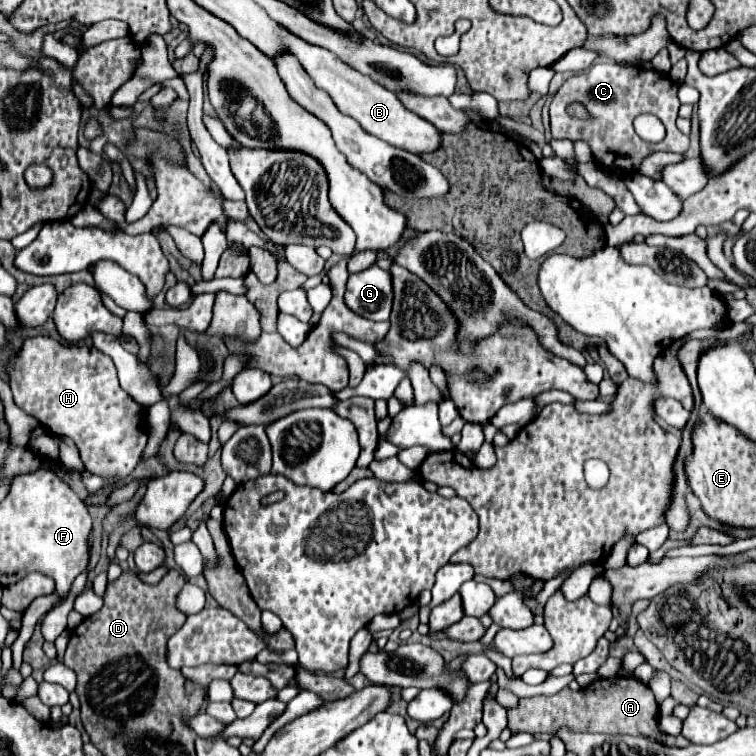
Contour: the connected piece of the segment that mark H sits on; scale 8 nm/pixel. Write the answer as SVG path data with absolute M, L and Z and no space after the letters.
M37 335L25 339L21 351L5 361L5 371L9 375L9 387L13 391L15 405L39 419L39 423L51 435L71 437L89 473L103 477L107 483L113 483L113 479L127 479L131 475L147 445L147 433L131 425L131 411L139 405L135 405L135 401L119 387L111 357L89 345L65 345L57 343L49 335Z

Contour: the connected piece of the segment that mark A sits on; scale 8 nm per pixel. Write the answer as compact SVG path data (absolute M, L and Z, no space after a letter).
M611 677L611 679L597 679L591 685L571 691L569 687L561 689L557 695L545 697L529 697L519 699L515 709L507 709L509 717L509 731L515 733L553 733L561 725L569 725L573 731L583 733L607 733L607 735L641 735L647 739L657 739L663 745L673 747L687 747L691 745L685 737L669 737L659 731L659 705L651 689L635 677Z

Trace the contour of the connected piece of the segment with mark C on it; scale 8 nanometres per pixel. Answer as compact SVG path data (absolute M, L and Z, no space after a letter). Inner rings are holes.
M597 63L589 71L567 79L553 95L551 133L553 139L585 141L591 147L595 161L599 161L601 165L613 165L613 159L619 157L619 167L633 171L651 153L685 153L689 149L689 137L685 137L675 125L679 105L681 103L677 99L677 87L673 87L673 83L667 77L655 75L653 69L639 69L637 65ZM571 103L583 103L589 113L589 119L581 121L571 117L567 113L567 107ZM641 113L651 113L661 119L661 123L667 129L667 137L661 143L647 143L639 135L635 135L633 119Z

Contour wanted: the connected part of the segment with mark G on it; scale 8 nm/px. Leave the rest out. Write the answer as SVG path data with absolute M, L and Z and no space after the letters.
M377 265L369 269L349 275L345 305L371 321L387 321L391 313L391 275Z

